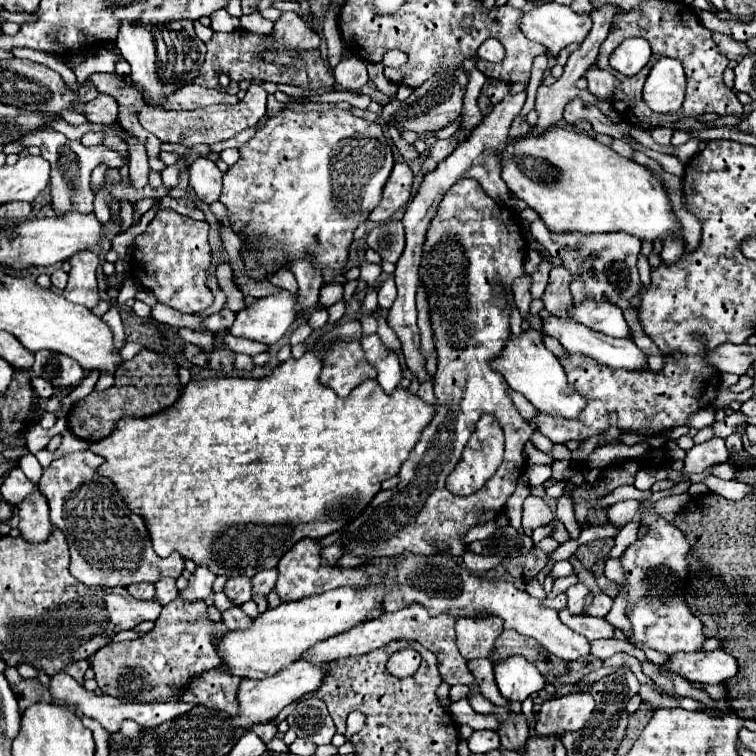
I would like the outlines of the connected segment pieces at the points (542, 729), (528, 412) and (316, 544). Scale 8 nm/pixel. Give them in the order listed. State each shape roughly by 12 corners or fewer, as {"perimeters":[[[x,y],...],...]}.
{"perimeters":[[[592,694],[546,700],[538,734],[578,732],[594,710]],[[508,388],[508,396],[528,422],[538,414],[522,394]],[[300,540],[278,562],[274,592],[294,602],[364,588],[360,568],[328,566],[320,540]]]}

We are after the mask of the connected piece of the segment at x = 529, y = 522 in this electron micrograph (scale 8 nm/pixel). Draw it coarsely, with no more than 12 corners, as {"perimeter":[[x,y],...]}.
{"perimeter":[[542,498],[524,500],[522,528],[548,524],[554,514]]}

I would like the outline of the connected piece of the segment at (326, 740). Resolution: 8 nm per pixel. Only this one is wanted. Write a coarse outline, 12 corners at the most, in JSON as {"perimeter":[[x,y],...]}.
{"perimeter":[[314,696],[296,702],[286,720],[298,738],[330,744],[336,728]]}

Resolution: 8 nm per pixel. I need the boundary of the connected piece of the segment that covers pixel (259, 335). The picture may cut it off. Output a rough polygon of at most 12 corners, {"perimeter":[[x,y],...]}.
{"perimeter":[[280,290],[238,312],[232,336],[278,342],[298,296]]}

